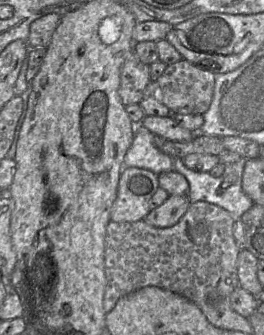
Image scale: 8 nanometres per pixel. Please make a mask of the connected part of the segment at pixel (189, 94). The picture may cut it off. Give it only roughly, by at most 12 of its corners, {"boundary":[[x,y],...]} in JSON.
{"boundary":[[184,59],[157,80],[172,114],[210,107],[215,74]]}

